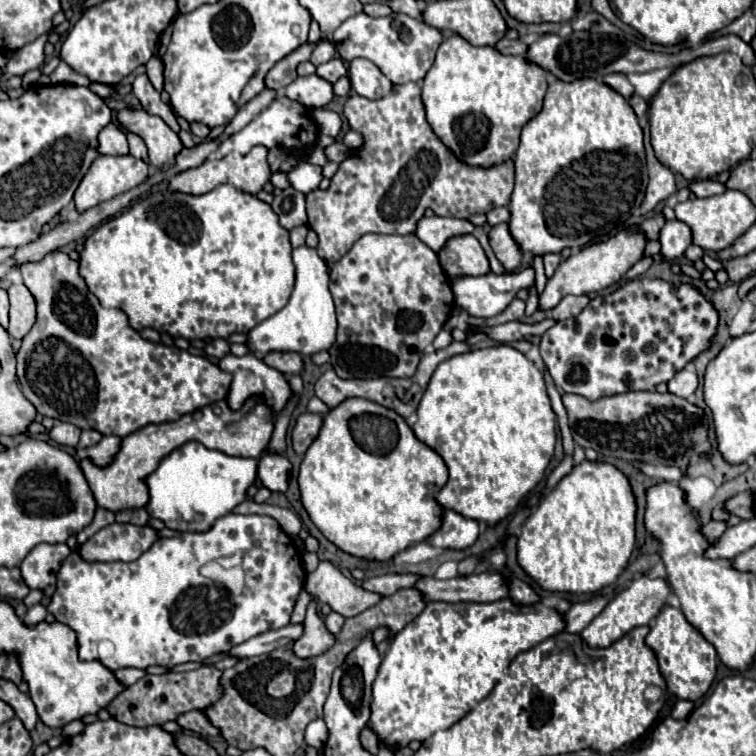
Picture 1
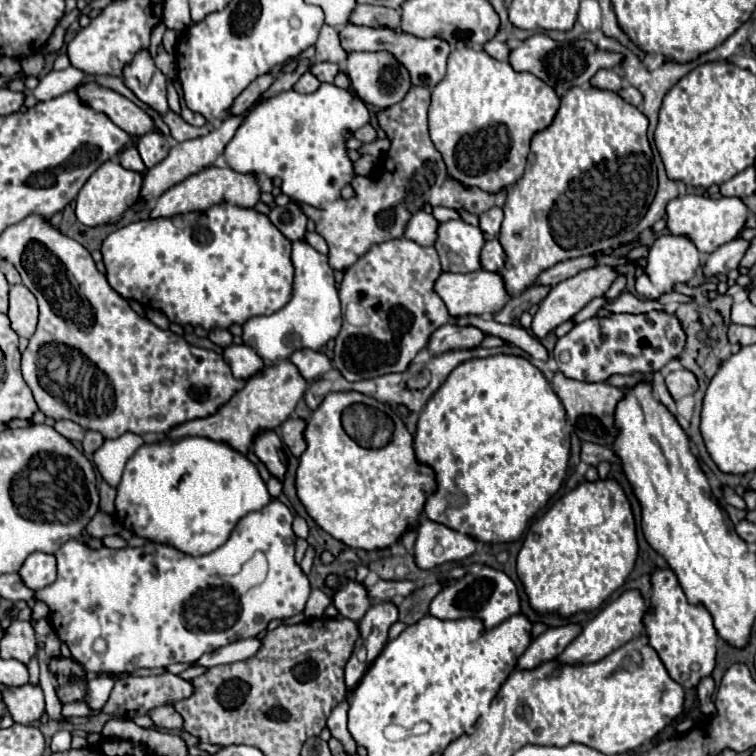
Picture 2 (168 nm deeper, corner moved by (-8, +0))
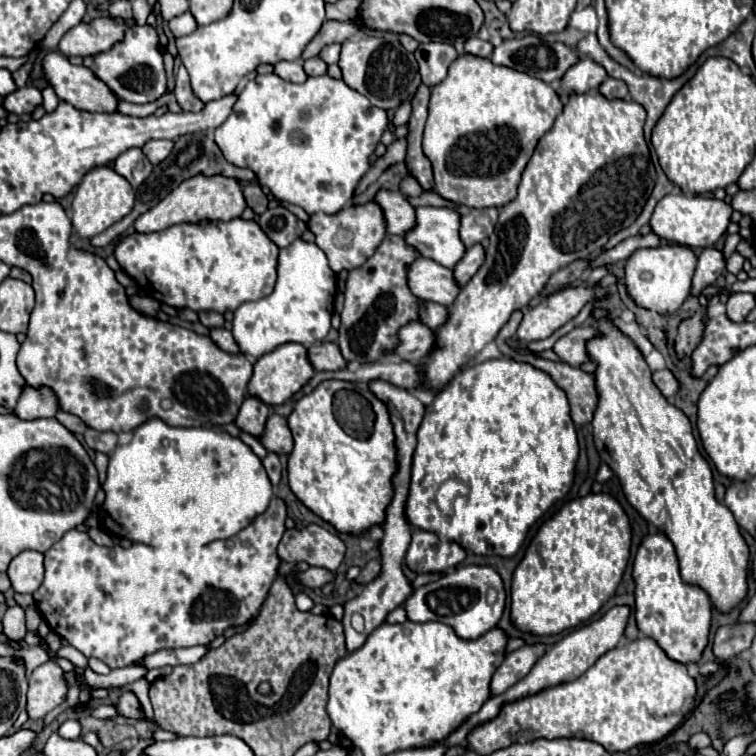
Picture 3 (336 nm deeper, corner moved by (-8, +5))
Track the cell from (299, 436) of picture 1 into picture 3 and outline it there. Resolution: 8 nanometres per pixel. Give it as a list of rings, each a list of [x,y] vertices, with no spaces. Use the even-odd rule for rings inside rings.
[[[275,413],[269,415],[267,423],[265,423],[265,431],[261,433],[261,437],[257,437],[259,443],[271,451],[271,453],[285,453],[289,455],[291,449],[293,449],[293,437],[291,437],[291,431],[289,431],[289,425],[287,425],[287,419],[285,417],[279,417]]]

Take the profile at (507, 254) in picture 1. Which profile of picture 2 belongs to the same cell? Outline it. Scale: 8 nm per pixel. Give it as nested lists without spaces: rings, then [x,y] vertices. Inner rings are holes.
[[[497,236],[483,246],[483,250],[481,250],[481,266],[485,270],[491,270],[491,272],[497,272],[499,268],[503,268],[503,246],[499,244]]]

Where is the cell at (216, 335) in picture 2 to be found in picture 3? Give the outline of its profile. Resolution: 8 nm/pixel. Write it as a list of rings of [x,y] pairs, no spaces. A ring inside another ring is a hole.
[[[199,311],[199,321],[205,327],[223,327],[223,315],[215,313],[215,311]]]

